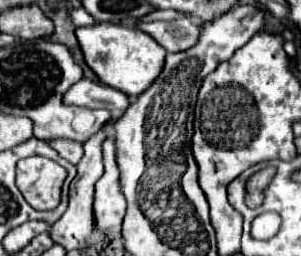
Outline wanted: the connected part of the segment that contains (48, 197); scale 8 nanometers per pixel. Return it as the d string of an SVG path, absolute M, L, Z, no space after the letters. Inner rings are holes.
M24 158L16 166L16 186L36 210L52 210L60 204L66 170L48 158Z

